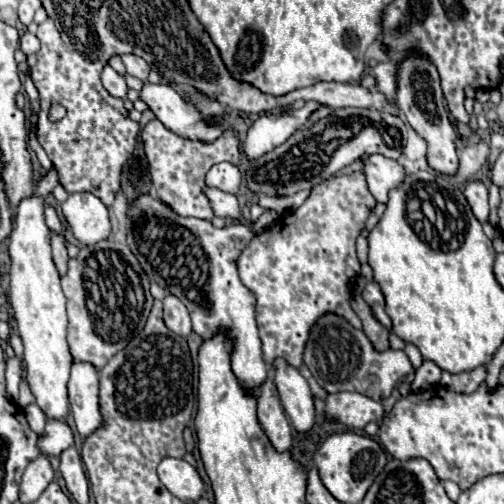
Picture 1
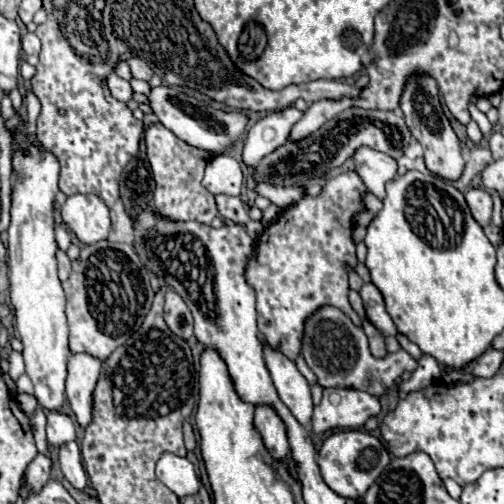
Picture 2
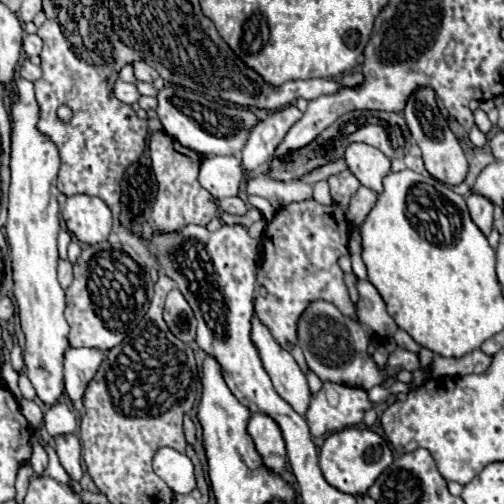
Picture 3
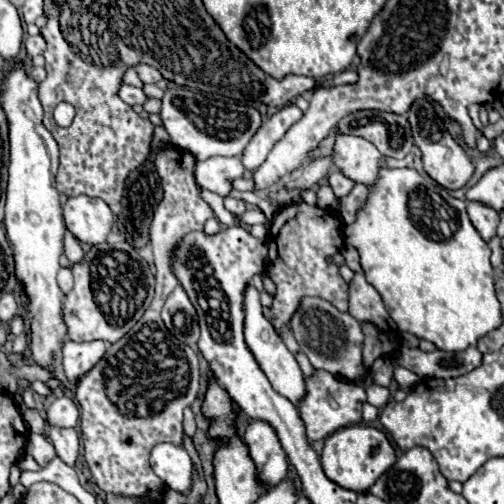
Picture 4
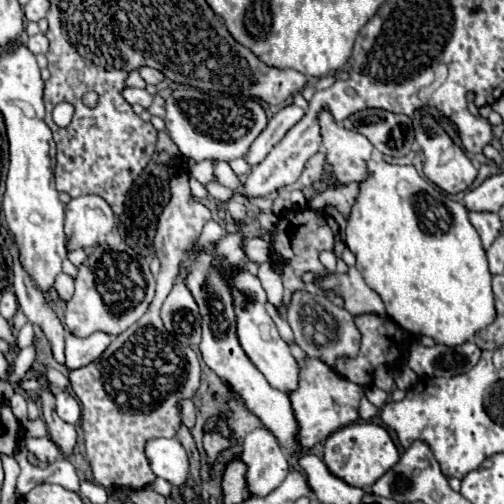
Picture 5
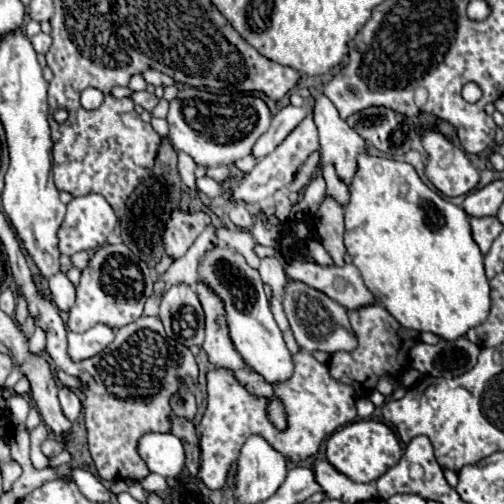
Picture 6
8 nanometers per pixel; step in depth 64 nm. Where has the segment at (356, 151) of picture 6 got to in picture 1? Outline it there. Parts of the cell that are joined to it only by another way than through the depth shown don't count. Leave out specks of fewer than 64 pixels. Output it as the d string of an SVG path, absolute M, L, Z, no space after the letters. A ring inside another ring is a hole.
M384 156L364 158L364 174L366 174L368 190L378 202L384 202L384 204L388 202L388 192L398 188L406 178L404 168L396 160L390 160Z

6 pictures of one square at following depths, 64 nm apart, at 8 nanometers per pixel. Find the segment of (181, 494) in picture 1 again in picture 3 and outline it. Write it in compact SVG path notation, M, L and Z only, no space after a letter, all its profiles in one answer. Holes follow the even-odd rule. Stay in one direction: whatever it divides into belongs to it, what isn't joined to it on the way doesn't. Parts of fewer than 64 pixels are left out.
M160 448L154 456L154 472L176 492L190 494L196 488L194 466L186 454L172 448Z

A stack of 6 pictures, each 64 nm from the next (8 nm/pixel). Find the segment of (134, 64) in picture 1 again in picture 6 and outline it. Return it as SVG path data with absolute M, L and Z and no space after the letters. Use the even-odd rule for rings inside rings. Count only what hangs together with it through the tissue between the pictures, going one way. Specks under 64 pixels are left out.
M144 70L142 76L152 86L170 86L170 84L174 84L174 80L170 76L166 76L162 72L156 72L156 70Z

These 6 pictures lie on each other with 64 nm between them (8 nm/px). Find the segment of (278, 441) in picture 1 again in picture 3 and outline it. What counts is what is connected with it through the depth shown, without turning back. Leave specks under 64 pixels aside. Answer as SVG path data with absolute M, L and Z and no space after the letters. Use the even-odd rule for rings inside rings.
M256 412L248 422L248 432L254 438L256 450L262 454L264 464L276 474L282 474L286 466L286 444L276 420L264 412Z

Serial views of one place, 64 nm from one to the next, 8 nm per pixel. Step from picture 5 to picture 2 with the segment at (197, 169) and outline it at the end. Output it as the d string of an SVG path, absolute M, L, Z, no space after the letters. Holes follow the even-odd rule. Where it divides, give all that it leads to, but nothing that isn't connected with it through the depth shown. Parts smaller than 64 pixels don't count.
M216 156L216 160L208 162L206 174L204 174L204 188L212 194L228 194L228 196L240 196L242 188L242 170L236 158L232 156Z

